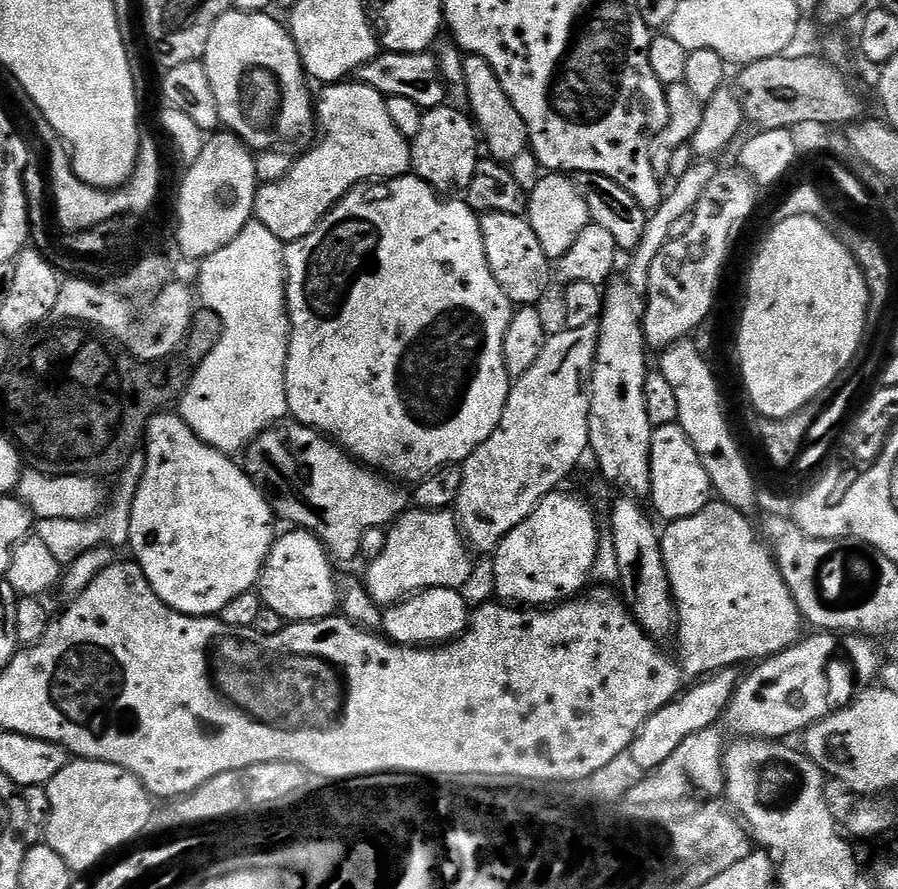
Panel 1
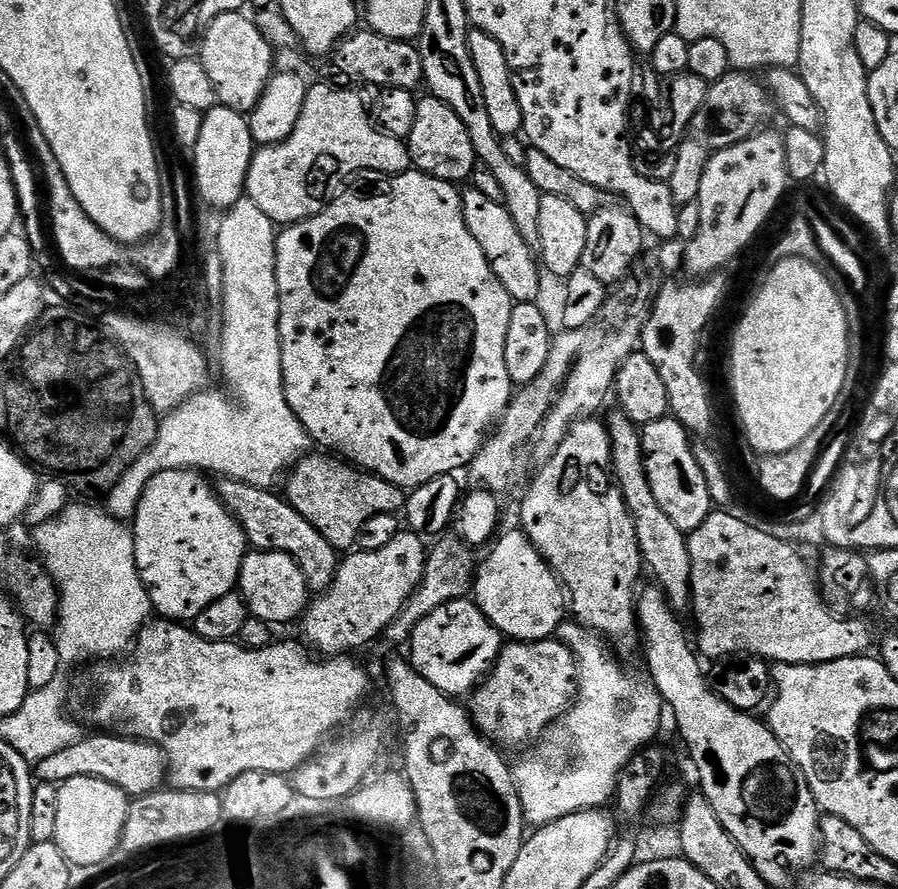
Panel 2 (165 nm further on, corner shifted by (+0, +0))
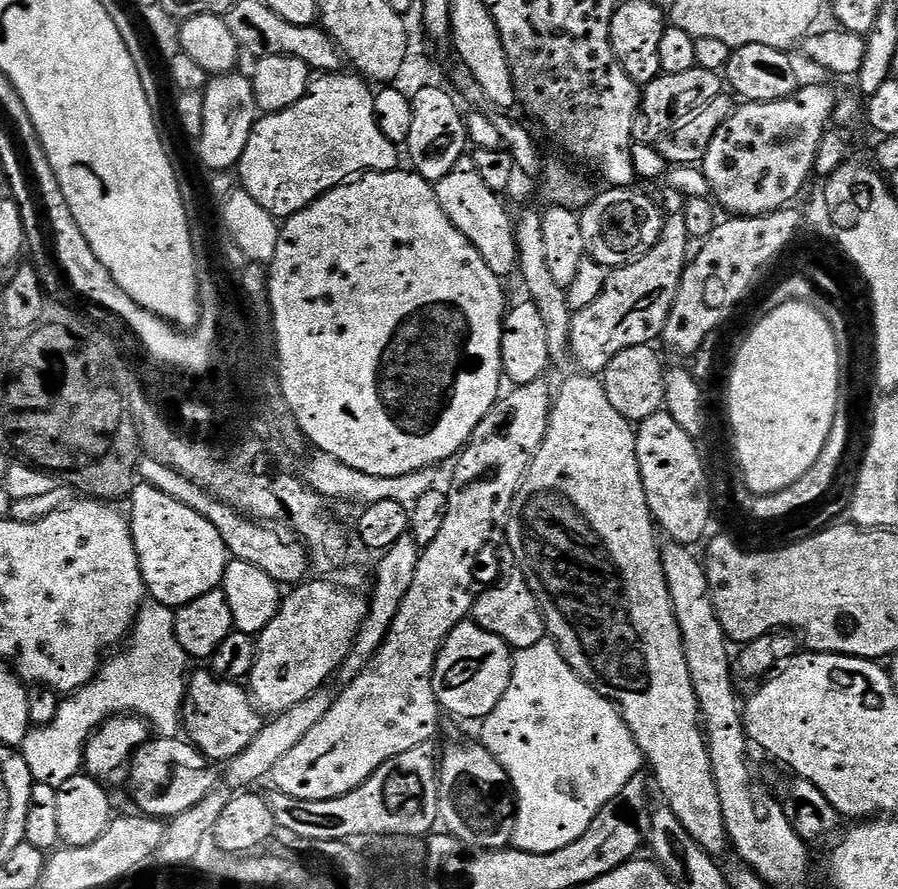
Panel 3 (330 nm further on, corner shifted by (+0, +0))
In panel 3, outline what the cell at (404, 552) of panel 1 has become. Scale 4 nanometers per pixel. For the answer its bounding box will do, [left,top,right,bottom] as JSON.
[250,566,369,714]

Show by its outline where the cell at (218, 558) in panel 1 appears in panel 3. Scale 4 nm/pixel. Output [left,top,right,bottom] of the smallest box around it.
[130,482,230,610]

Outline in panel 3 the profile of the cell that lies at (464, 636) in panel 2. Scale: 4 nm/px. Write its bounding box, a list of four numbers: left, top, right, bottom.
[432,618,513,721]

